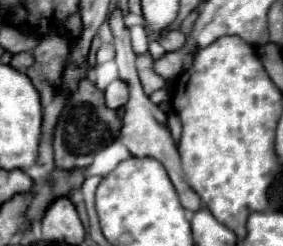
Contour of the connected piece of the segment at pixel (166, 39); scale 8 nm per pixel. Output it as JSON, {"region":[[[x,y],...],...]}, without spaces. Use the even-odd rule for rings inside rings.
{"region":[[[179,30],[161,34],[161,46],[165,48],[165,52],[177,52],[179,48],[183,48],[183,44],[185,44],[185,34]]]}

